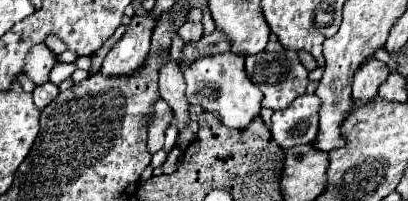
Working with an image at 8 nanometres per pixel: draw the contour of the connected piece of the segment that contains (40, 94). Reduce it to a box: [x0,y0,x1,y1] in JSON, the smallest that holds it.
[33,82,57,110]

